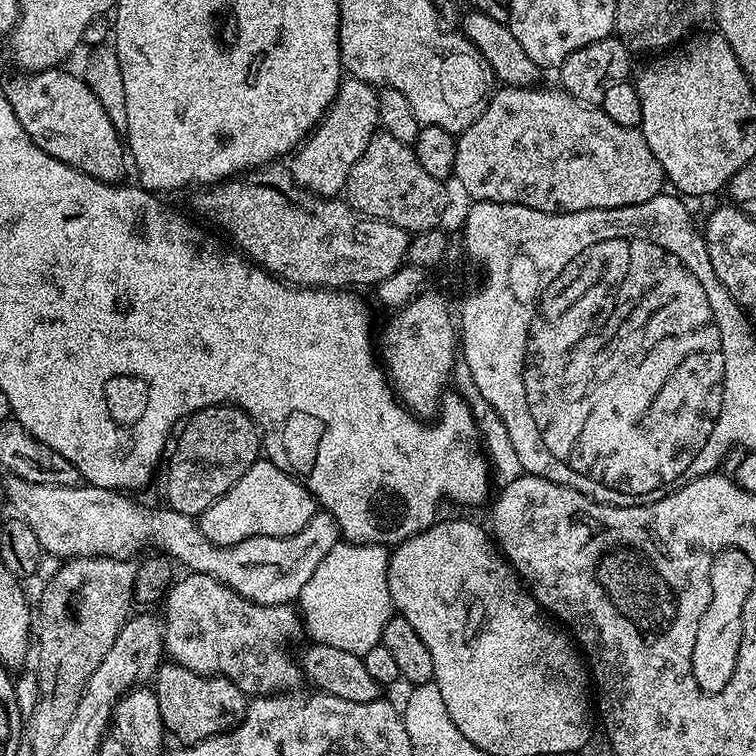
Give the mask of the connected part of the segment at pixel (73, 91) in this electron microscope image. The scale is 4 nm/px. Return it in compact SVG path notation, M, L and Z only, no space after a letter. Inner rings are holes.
M46 68L31 74L16 74L5 82L2 94L10 102L22 130L46 154L85 172L103 184L116 184L126 164L126 144L116 132L102 102L79 75L60 68Z

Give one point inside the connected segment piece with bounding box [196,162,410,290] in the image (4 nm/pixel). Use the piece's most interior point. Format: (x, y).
(307, 240)

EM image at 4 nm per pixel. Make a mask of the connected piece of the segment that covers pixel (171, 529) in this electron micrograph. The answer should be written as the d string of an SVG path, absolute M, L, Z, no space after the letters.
M9 475L7 477L8 481L4 484L4 492L8 495L8 500L12 503L12 508L15 515L27 522L30 526L30 530L33 530L34 534L37 535L39 546L41 551L44 551L47 555L48 553L58 556L60 560L72 559L74 557L90 557L90 556L106 556L113 557L116 560L128 560L133 559L140 550L148 547L154 546L157 551L166 553L171 559L174 559L177 563L182 562L186 565L186 568L191 572L206 573L208 576L214 577L216 580L220 580L222 583L231 586L236 592L242 594L247 600L254 600L260 605L280 605L286 603L293 603L299 599L302 589L305 588L306 582L309 581L310 575L314 574L314 570L318 568L318 563L322 562L322 559L333 549L336 543L339 543L340 535L339 528L336 525L336 520L333 519L331 515L327 512L320 510L312 516L311 522L303 527L298 534L286 535L286 536L255 536L254 538L244 539L238 544L232 544L230 547L219 547L218 545L210 542L205 538L200 532L200 527L197 521L190 516L178 514L169 508L162 509L160 512L158 510L152 510L150 508L142 508L140 505L135 504L132 500L127 500L127 495L121 494L119 491L110 488L93 488L91 486L77 486L71 488L70 486L50 486L49 484L39 484L38 482L26 482L22 478L18 478L14 475Z

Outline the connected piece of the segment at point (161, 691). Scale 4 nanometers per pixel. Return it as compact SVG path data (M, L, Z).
M171 662L156 676L154 691L162 722L169 733L177 736L181 745L197 744L207 736L218 736L236 727L248 709L249 697L225 676L201 676L180 664Z

